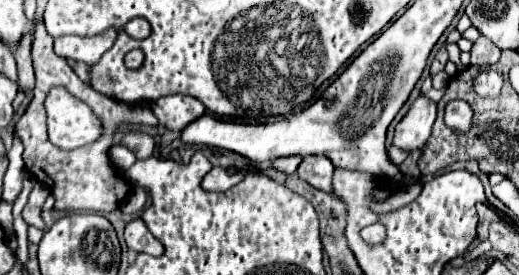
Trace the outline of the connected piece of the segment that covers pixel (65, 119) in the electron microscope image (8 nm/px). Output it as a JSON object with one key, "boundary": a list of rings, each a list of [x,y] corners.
{"boundary":[[[52,90],[46,98],[46,112],[48,112],[48,136],[50,142],[60,146],[62,150],[72,150],[72,148],[80,148],[84,144],[96,142],[102,136],[102,120],[90,110],[88,104],[76,100],[72,102],[72,94],[66,94],[66,90]]]}

